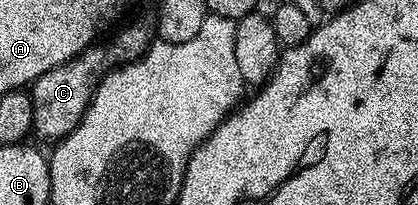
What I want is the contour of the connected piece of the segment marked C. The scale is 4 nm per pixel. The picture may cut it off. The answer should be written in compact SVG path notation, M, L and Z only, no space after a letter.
M134 24L131 28L122 28L110 41L107 42L106 48L98 48L99 46L91 46L85 48L79 56L72 58L68 62L64 62L60 66L56 66L52 70L48 70L48 74L40 74L40 78L34 81L29 89L32 98L32 106L34 107L34 132L42 135L49 142L57 142L62 140L76 128L82 120L82 115L88 110L90 100L94 96L94 91L98 89L98 83L107 72L111 71L115 66L130 63L131 60L139 60L141 56L150 49L152 43L152 32L145 28L142 24Z

